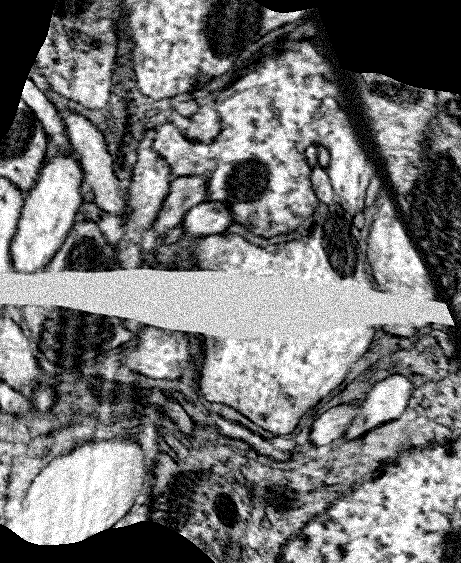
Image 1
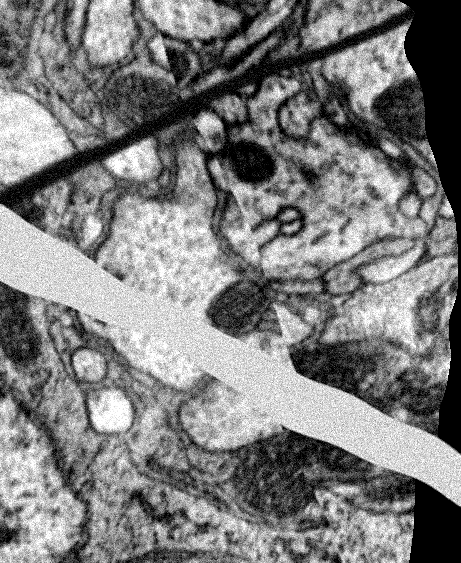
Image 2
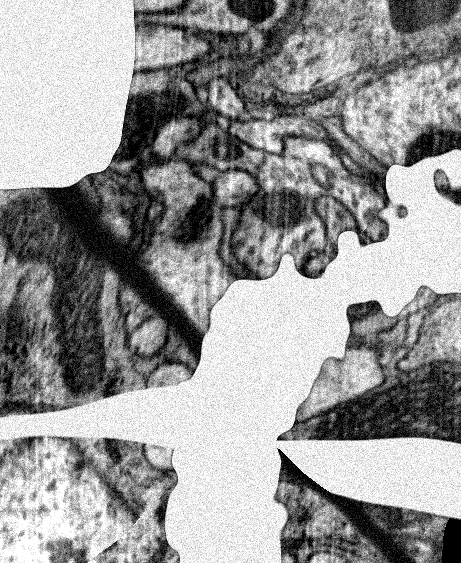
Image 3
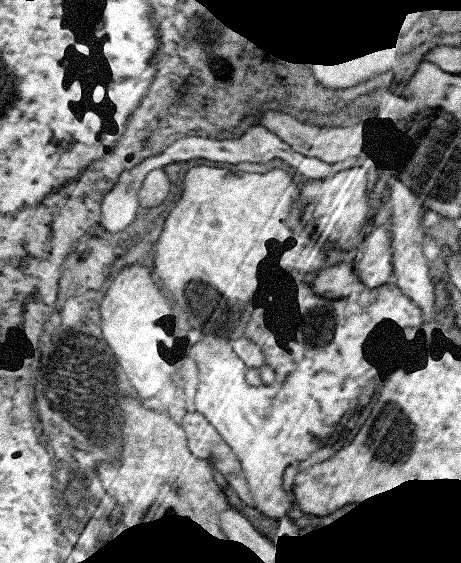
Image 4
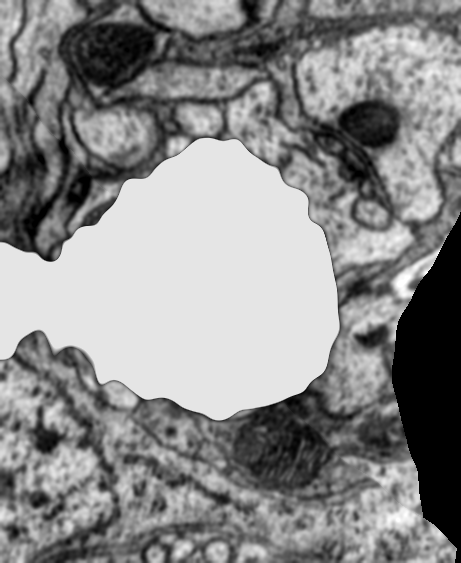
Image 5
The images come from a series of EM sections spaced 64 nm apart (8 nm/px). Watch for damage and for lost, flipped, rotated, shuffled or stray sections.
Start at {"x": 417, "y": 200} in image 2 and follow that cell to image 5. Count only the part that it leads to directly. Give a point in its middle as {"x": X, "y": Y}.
{"x": 372, "y": 213}

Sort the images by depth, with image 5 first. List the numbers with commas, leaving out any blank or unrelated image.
5, 4, 1, 2, 3

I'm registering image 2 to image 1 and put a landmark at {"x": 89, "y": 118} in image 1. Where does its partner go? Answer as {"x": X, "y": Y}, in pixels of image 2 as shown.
{"x": 300, "y": 36}

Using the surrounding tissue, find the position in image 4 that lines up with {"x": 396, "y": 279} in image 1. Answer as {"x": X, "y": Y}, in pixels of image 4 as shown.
{"x": 140, "y": 309}

